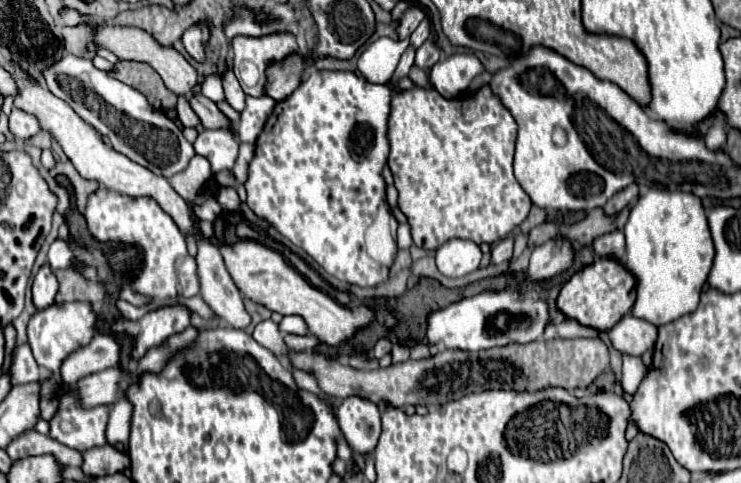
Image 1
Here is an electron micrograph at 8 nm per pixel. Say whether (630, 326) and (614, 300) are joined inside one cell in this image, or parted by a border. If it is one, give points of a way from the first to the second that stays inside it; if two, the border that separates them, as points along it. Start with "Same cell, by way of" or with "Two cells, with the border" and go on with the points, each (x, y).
Two cells, with the border (608, 332), (608, 330), (612, 329), (627, 313), (631, 312)

